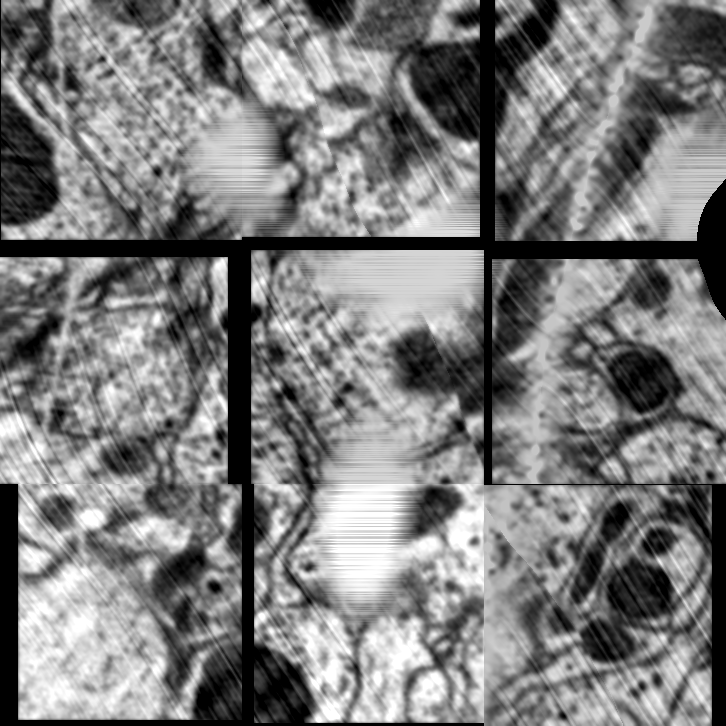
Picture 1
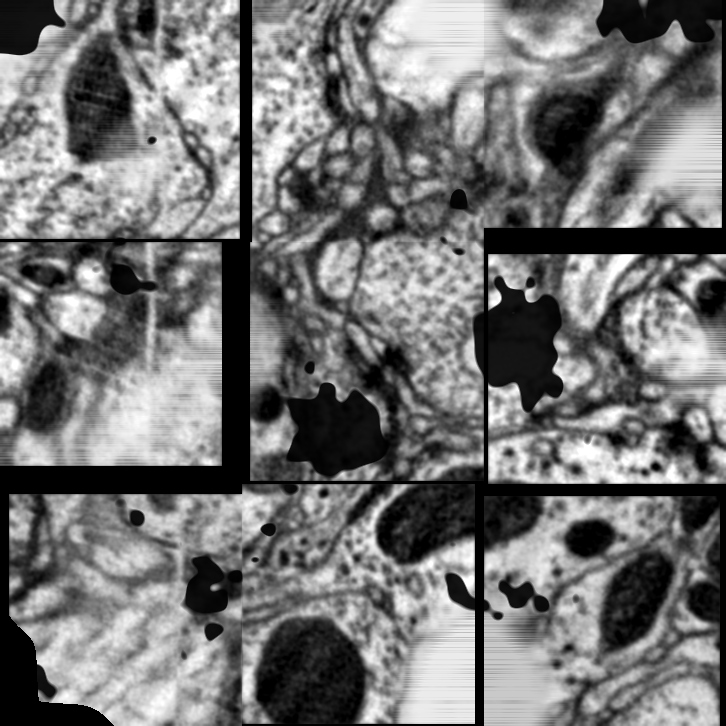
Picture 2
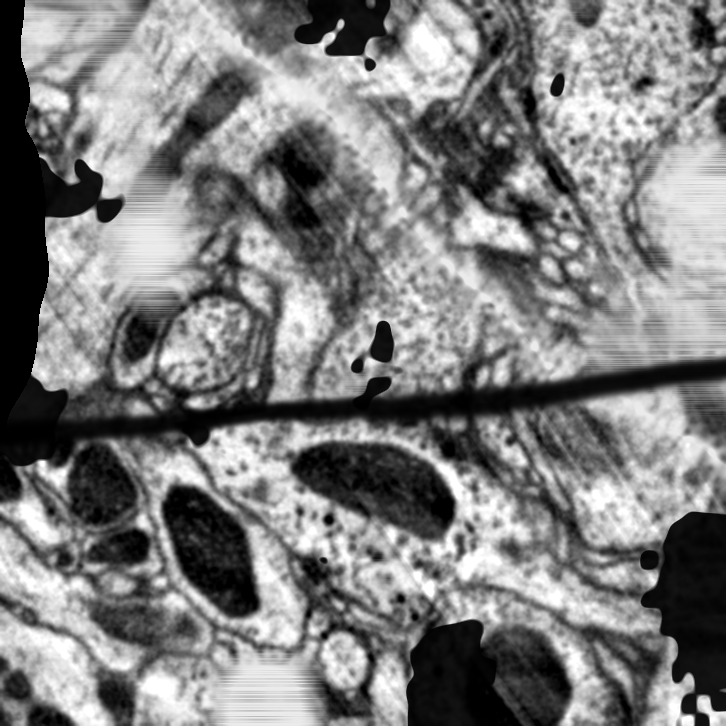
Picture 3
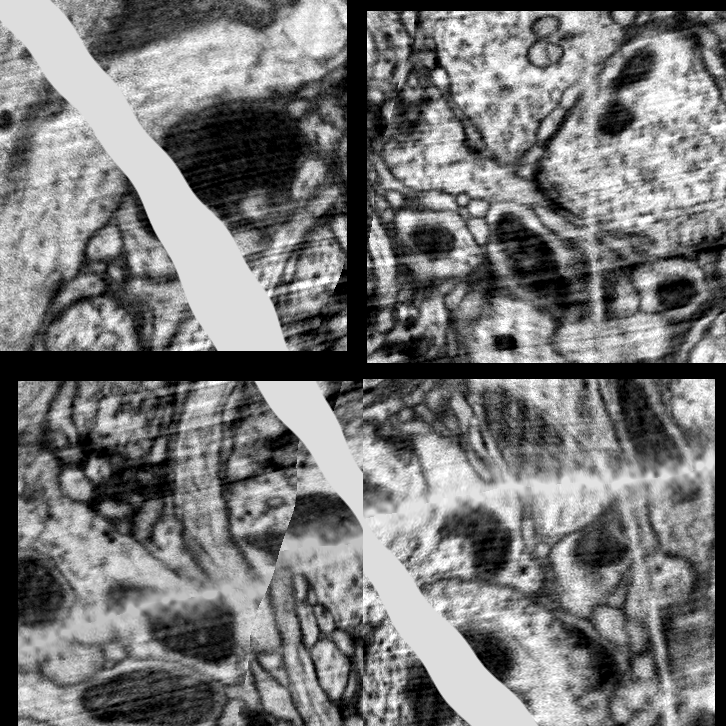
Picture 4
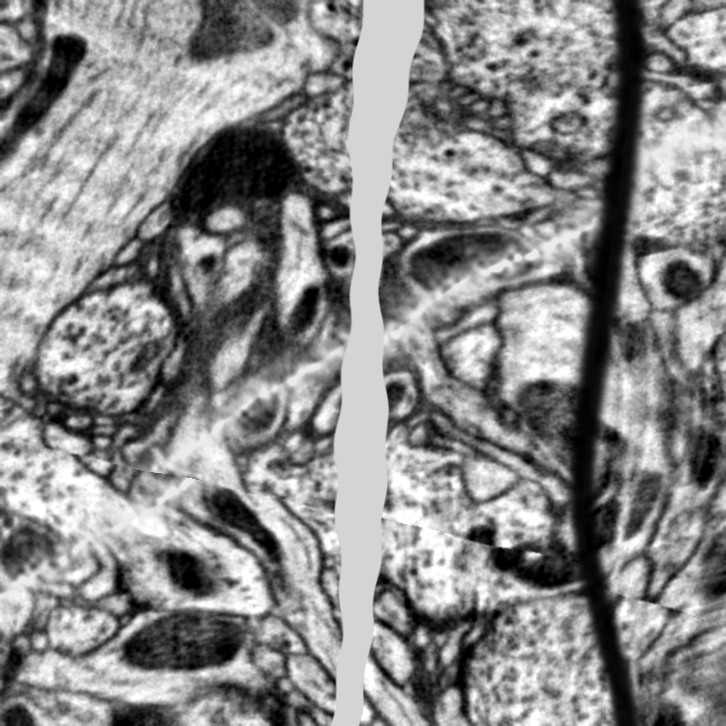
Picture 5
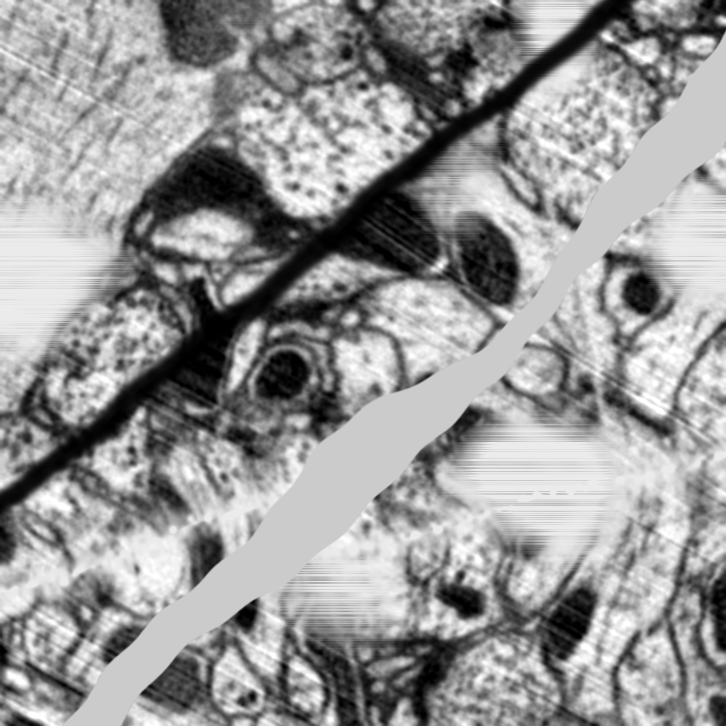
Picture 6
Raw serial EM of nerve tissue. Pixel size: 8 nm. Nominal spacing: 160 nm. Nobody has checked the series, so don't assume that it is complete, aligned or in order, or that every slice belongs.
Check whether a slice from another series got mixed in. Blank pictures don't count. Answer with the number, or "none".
none

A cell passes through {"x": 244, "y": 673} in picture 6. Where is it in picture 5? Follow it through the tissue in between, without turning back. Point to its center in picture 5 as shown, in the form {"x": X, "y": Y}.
{"x": 276, "y": 633}

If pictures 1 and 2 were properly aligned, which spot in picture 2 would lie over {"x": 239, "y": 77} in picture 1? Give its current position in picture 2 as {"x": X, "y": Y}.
{"x": 351, "y": 66}

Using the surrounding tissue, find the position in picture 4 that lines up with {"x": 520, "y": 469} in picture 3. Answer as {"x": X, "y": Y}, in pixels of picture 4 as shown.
{"x": 477, "y": 461}

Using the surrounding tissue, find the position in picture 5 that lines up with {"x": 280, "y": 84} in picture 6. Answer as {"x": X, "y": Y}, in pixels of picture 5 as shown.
{"x": 308, "y": 77}

